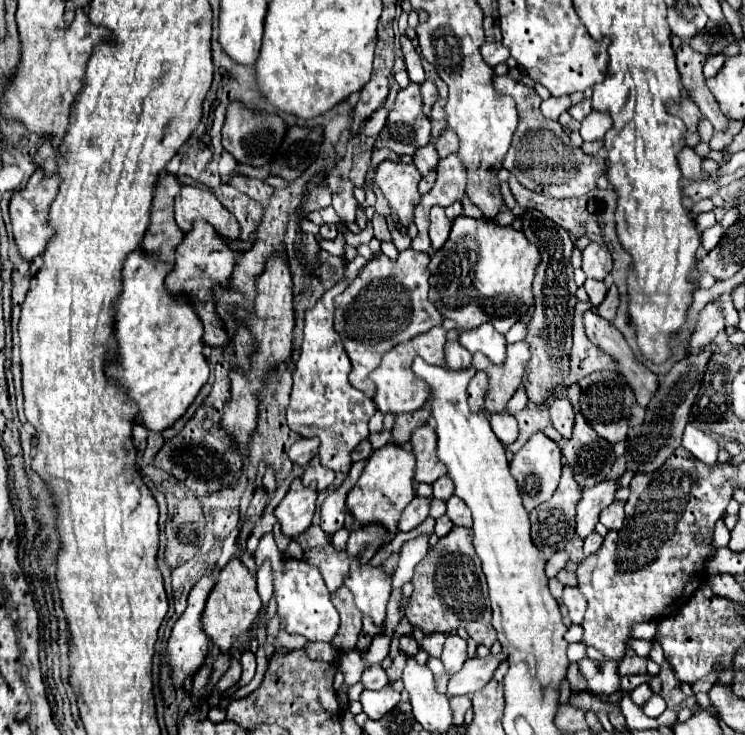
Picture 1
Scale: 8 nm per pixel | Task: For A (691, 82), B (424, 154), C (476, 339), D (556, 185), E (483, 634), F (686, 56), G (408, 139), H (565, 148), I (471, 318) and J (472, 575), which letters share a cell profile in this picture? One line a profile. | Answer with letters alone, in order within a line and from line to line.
A F
B
C
D H
E J
G
I

